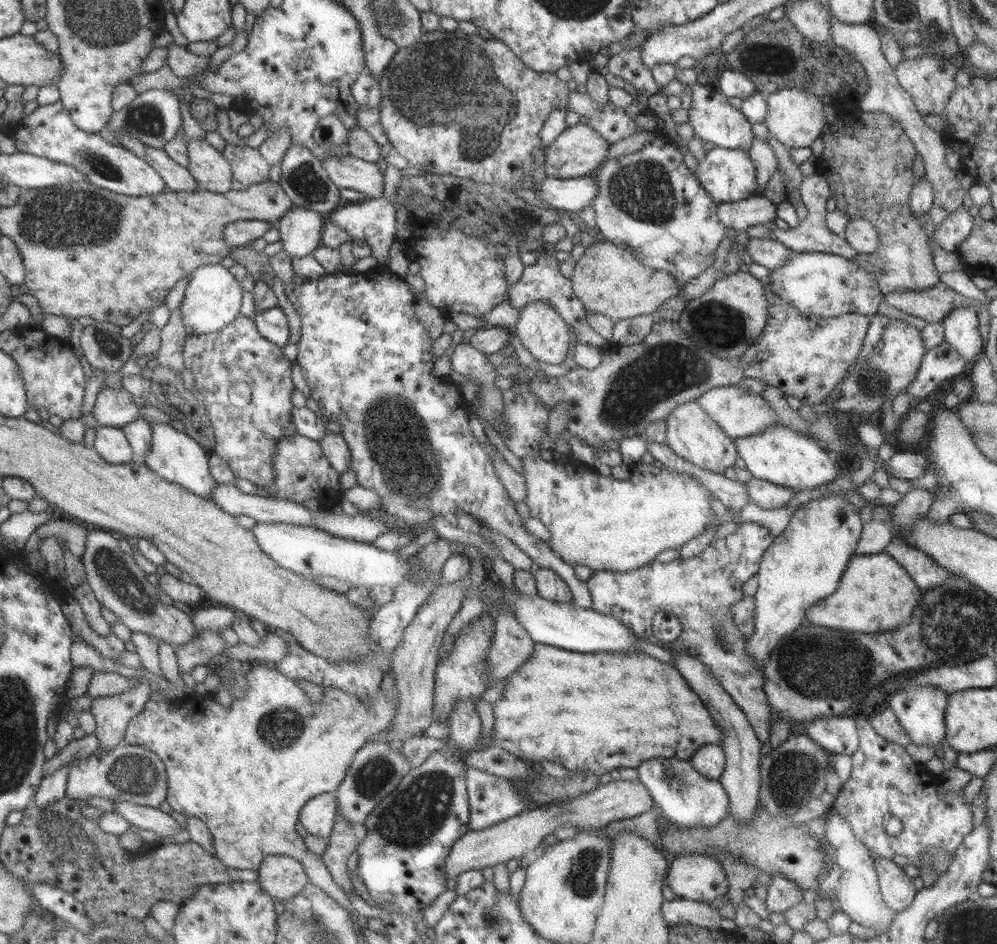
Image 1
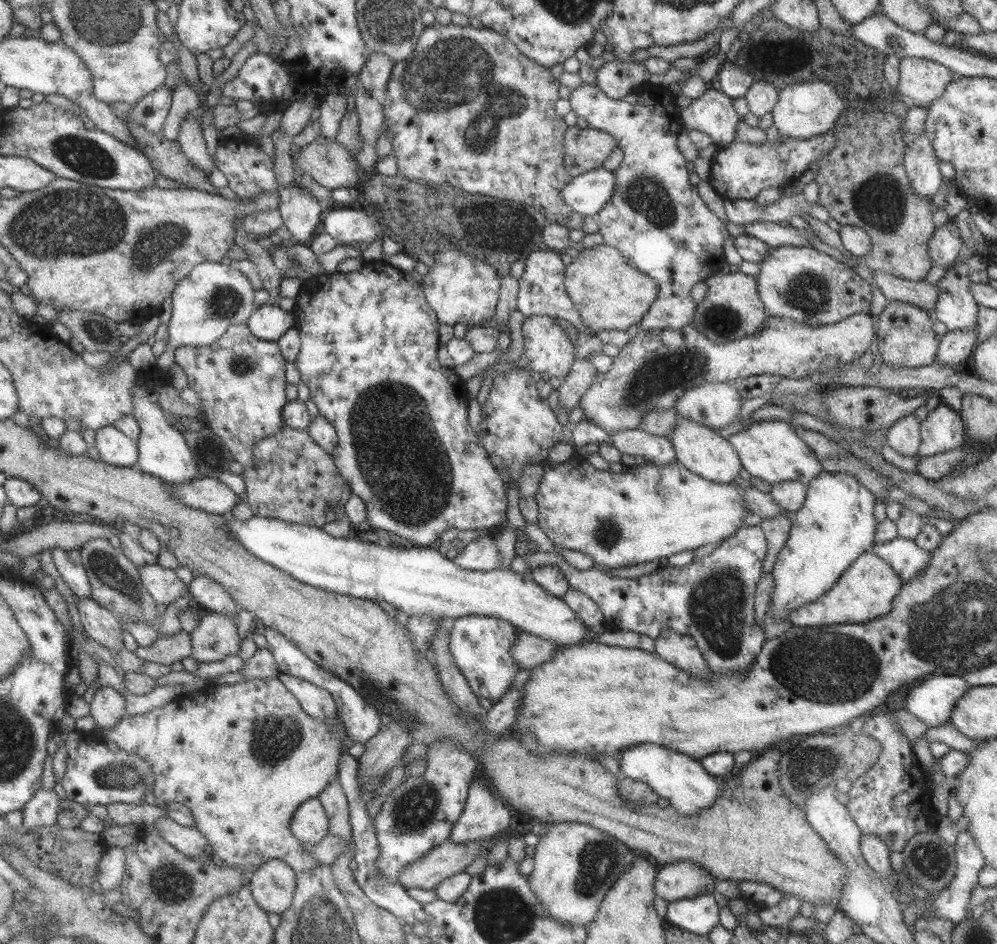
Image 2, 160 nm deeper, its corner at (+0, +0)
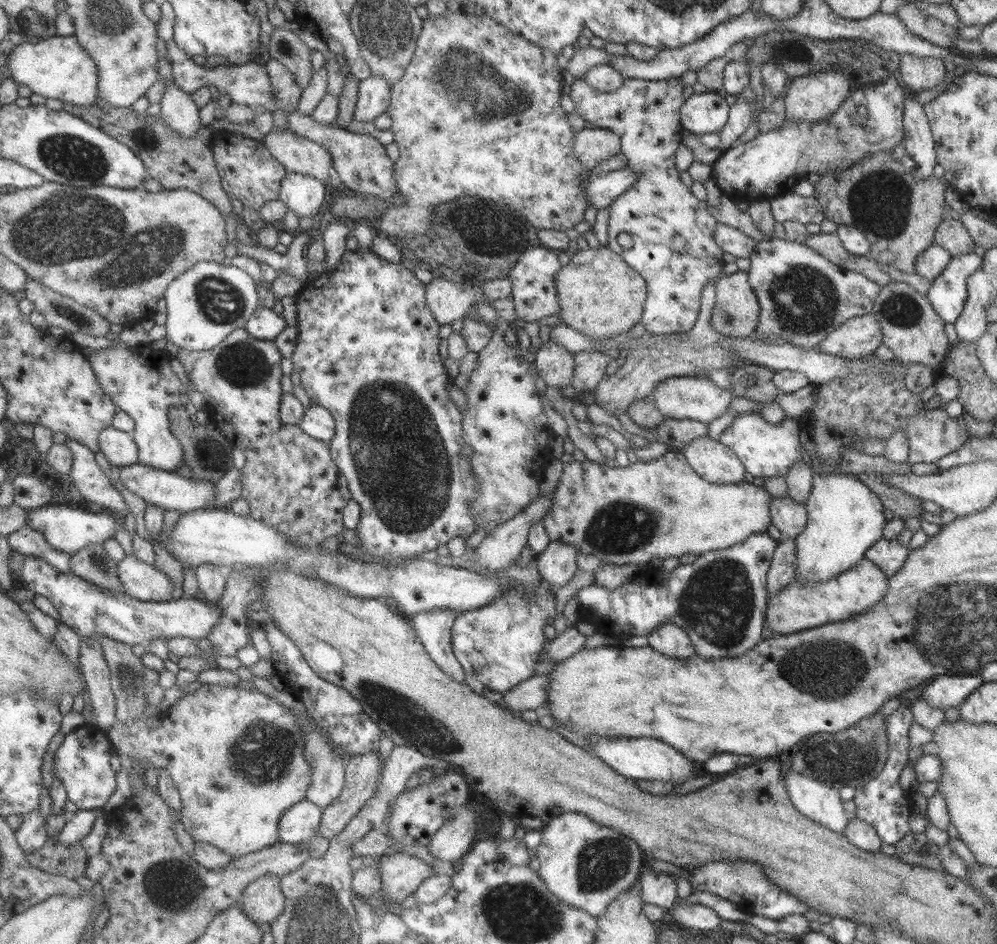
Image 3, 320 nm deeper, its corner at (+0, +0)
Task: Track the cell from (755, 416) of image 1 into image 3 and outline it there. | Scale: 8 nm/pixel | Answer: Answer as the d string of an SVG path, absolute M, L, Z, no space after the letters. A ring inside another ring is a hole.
M678 376L659 381L649 397L658 411L667 418L689 419L707 424L726 412L727 405L731 402L733 395L729 390L715 386L703 376Z

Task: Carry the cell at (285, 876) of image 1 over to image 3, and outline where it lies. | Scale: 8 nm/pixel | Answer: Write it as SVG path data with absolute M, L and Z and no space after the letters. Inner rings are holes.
M261 876L245 885L238 904L251 922L257 925L270 923L281 914L285 899L279 885L276 876Z

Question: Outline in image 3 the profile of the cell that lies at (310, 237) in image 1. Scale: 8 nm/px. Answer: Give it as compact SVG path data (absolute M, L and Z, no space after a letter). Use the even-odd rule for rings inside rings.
M287 172L280 180L277 199L298 219L311 218L317 214L323 198L325 186L315 177Z

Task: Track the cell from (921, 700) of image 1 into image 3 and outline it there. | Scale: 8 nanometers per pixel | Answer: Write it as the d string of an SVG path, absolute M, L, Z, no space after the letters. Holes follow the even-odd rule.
M979 675L937 676L923 689L921 700L937 710L958 708L981 684Z

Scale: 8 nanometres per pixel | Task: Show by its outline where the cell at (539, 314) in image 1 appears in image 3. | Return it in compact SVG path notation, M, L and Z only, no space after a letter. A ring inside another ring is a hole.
M544 336L542 339L541 346L537 350L532 350L534 359L531 365L546 386L558 389L570 386L574 375L573 354L551 343Z

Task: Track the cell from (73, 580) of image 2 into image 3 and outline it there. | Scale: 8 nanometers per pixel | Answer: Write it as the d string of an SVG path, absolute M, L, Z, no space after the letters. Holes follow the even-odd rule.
M23 525L19 530L8 534L6 539L11 551L20 555L38 556L58 571L71 573L68 567L71 554L55 550L47 544L40 532L35 532L27 525Z

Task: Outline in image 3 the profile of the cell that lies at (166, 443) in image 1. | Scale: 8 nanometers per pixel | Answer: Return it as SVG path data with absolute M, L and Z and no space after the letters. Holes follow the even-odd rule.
M113 340L111 346L94 350L87 359L103 394L111 399L117 409L133 419L134 432L131 435L137 445L138 462L153 469L175 473L183 451L171 434L167 411L170 406L185 405L189 401L190 390L169 367L172 357L164 349L153 349L149 344L132 347Z

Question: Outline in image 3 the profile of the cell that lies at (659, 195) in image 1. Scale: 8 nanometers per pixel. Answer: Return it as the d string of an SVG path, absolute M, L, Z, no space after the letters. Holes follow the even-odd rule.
M671 77L665 80L641 80L637 78L624 78L622 80L622 85L615 91L608 93L597 92L592 90L592 88L581 79L575 79L573 84L570 85L569 96L574 102L574 111L587 122L595 124L595 126L610 130L617 134L620 138L620 153L626 156L626 166L633 169L635 173L638 174L638 181L633 184L633 187L627 188L623 194L621 194L617 199L613 200L612 205L610 205L607 210L609 212L609 221L607 222L607 244L606 248L615 252L634 272L639 274L639 277L645 281L646 284L646 297L642 306L642 315L640 318L641 326L645 329L646 334L651 333L655 336L663 336L673 333L683 333L691 330L693 324L696 322L697 313L699 312L699 294L703 290L703 287L712 278L715 280L722 275L722 269L724 263L722 260L723 252L718 248L716 242L713 241L713 230L717 228L717 223L713 221L713 217L709 215L709 208L706 202L700 202L697 198L694 198L691 191L687 189L677 176L679 172L675 169L673 164L674 152L679 146L682 137L682 126L680 123L679 107L683 104L683 88L684 82L679 77ZM619 233L626 233L632 239L633 246L629 250L623 250L618 246L616 242L616 237Z

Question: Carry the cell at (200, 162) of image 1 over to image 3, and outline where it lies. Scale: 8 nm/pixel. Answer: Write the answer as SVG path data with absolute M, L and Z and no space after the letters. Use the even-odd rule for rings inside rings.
M159 76L164 92L159 100L159 118L182 137L191 138L203 126L199 123L198 106L190 94L184 93L171 79Z

